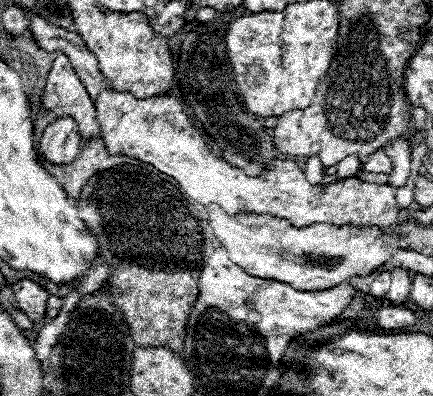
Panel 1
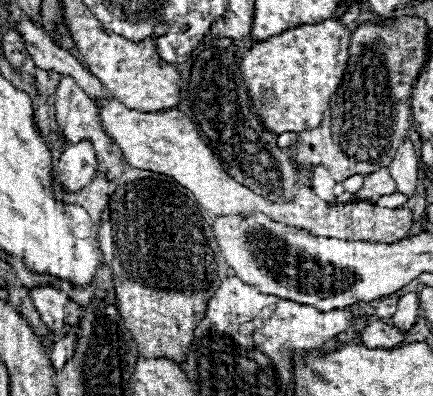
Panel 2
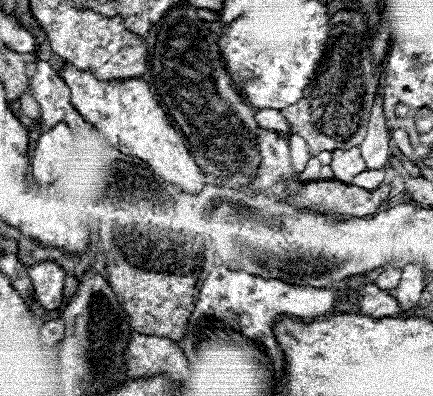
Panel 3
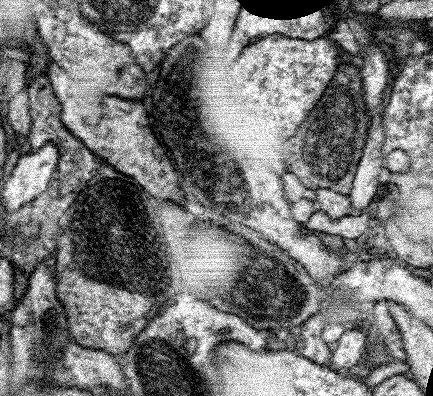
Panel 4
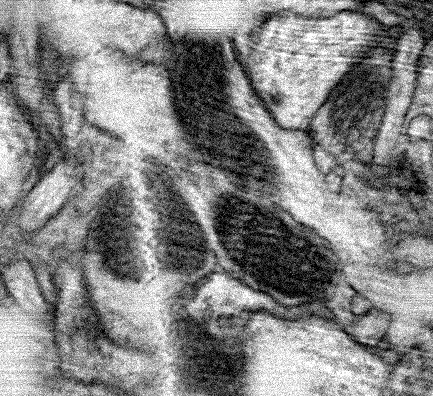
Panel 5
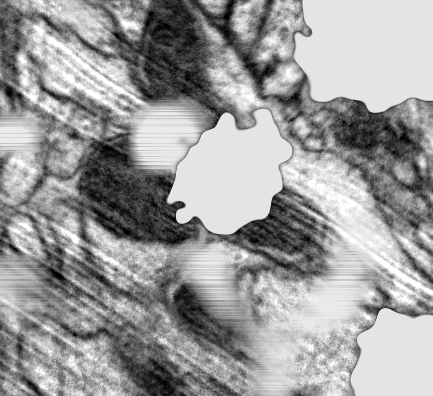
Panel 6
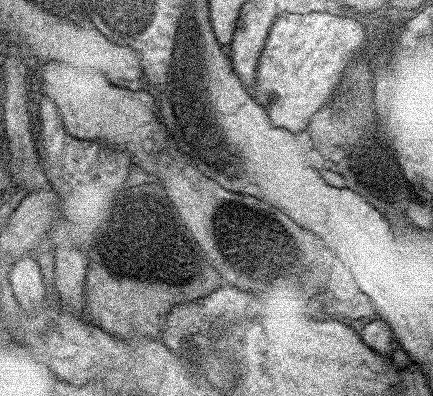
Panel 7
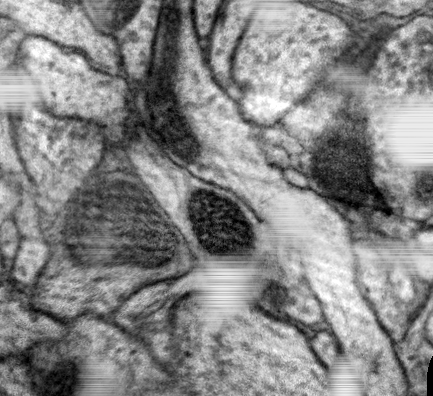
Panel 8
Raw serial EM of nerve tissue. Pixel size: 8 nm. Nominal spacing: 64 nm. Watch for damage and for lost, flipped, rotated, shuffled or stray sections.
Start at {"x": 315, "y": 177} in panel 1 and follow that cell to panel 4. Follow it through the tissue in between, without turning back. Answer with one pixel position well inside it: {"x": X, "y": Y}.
{"x": 295, "y": 190}

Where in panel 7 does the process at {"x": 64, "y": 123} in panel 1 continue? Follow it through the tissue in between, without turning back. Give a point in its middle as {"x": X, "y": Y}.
{"x": 31, "y": 221}

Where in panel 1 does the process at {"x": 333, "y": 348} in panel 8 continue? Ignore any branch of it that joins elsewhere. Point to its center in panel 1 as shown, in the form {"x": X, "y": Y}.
{"x": 400, "y": 278}

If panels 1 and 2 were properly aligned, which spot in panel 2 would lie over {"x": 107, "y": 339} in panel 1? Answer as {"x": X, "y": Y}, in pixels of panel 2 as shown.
{"x": 120, "y": 353}

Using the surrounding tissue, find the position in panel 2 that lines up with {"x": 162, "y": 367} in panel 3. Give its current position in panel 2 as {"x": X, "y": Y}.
{"x": 157, "y": 386}

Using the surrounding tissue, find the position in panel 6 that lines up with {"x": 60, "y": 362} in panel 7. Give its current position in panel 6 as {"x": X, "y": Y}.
{"x": 67, "y": 314}

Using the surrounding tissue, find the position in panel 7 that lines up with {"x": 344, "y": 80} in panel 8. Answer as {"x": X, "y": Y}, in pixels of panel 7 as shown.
{"x": 365, "y": 78}

